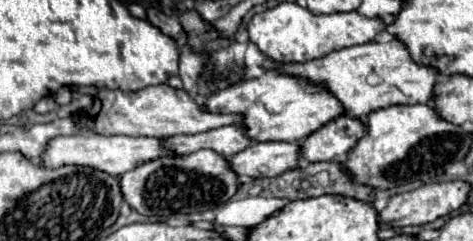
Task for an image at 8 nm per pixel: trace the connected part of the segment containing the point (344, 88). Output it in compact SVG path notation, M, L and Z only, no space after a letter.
M393 39L389 43L363 43L353 45L341 51L333 51L317 61L307 61L299 65L285 65L281 71L299 75L309 81L327 83L329 91L345 103L345 113L351 117L365 117L371 111L391 107L391 105L409 105L409 103L431 103L435 99L435 83L439 71L431 65L415 63L403 41Z

